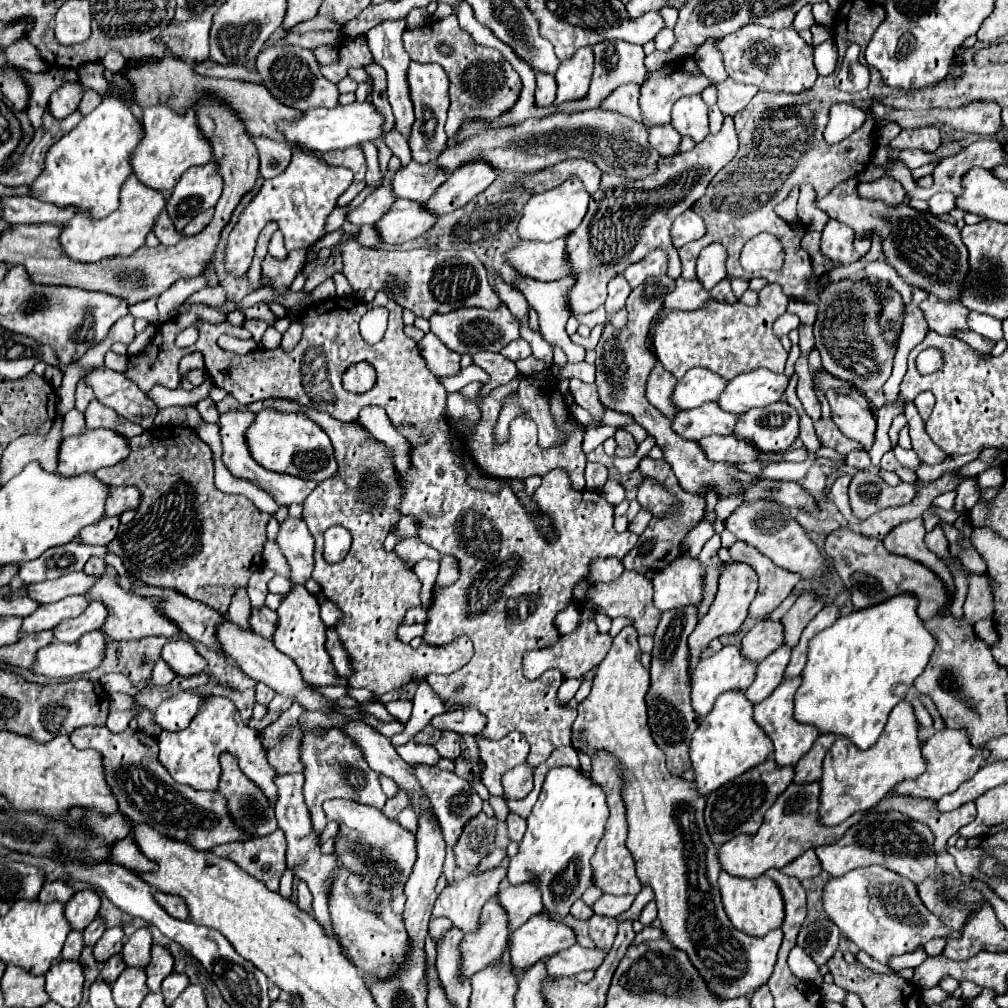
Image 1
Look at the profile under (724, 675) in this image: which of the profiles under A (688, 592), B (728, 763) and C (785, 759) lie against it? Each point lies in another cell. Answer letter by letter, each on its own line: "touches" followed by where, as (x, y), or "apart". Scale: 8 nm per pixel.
A: apart
B: touches (717, 698)
C: apart

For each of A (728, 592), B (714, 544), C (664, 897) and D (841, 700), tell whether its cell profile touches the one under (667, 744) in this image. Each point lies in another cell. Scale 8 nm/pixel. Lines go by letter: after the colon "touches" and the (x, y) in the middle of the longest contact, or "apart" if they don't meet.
A: touches (688, 645)
B: touches (696, 614)
C: touches (650, 730)
D: apart

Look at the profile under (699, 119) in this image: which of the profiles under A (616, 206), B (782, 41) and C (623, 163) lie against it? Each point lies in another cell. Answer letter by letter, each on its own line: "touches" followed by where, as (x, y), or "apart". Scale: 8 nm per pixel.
A: touches (702, 139)
B: apart
C: apart

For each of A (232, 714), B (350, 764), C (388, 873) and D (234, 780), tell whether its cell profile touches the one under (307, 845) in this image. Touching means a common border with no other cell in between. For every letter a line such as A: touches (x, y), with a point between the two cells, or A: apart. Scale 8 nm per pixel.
A: touches (277, 790)
B: touches (307, 806)
C: touches (336, 858)
D: touches (275, 817)

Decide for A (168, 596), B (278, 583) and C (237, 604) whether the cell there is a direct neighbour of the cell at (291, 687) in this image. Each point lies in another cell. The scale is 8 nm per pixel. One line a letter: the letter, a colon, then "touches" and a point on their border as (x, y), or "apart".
A: touches (215, 636)
B: apart
C: touches (236, 623)

